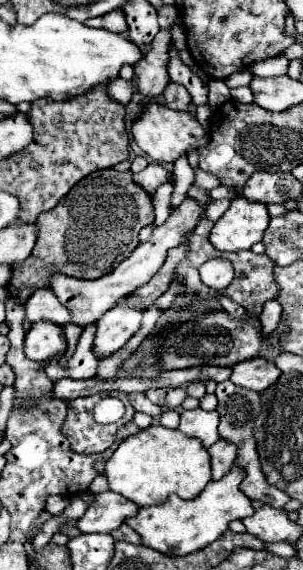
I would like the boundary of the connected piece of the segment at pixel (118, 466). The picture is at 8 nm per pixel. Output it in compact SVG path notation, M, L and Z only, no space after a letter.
M160 424L140 430L140 434L134 434L128 440L122 440L112 458L106 462L104 474L112 492L128 496L128 500L138 506L164 504L172 494L178 494L186 500L196 498L212 480L210 454L204 450L200 440Z

